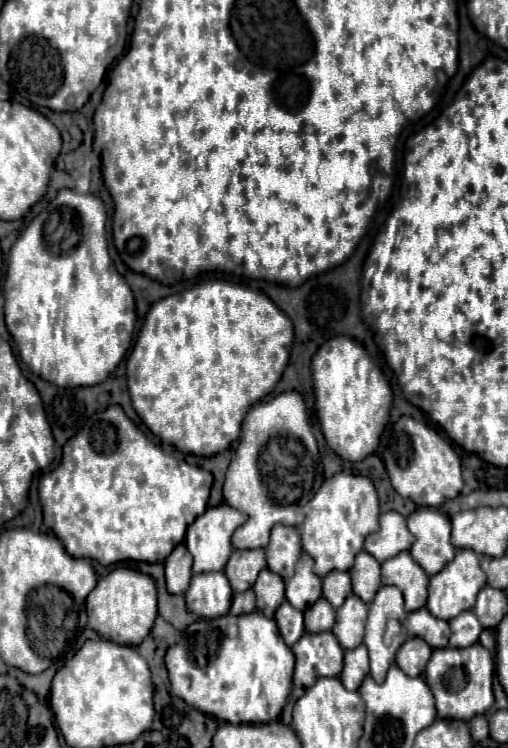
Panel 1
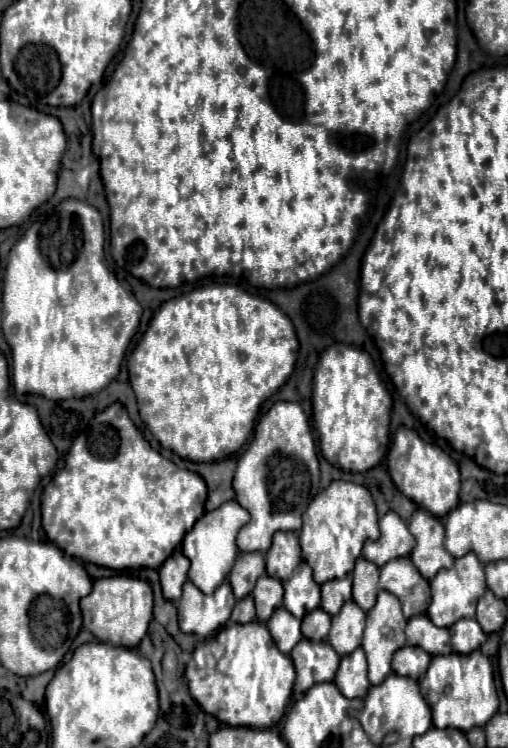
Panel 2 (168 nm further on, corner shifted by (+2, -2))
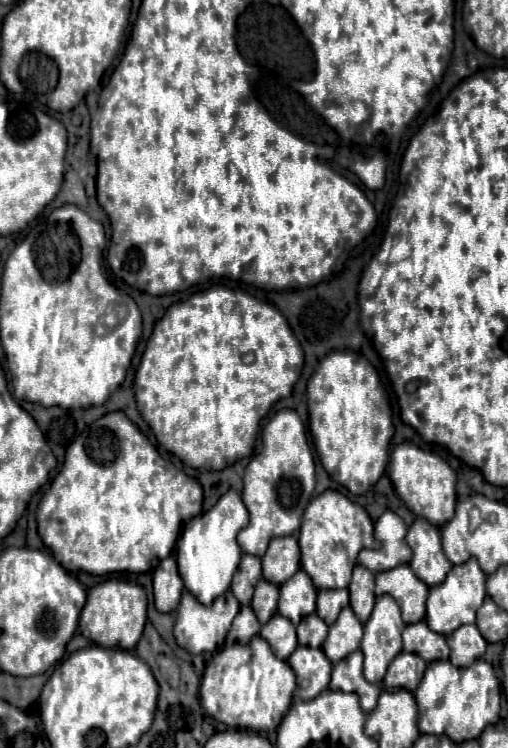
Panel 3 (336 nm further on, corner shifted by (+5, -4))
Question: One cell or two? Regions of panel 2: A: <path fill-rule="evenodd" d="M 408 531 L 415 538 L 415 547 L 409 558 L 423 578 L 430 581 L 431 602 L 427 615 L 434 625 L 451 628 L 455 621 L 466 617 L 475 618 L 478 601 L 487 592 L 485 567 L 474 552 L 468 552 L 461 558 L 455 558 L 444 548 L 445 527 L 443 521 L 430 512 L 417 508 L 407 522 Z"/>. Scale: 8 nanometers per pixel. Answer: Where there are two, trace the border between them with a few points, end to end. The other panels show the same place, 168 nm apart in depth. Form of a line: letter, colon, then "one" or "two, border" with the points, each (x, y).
A: two, border (455, 559), (449, 567), (443, 568), (429, 580)

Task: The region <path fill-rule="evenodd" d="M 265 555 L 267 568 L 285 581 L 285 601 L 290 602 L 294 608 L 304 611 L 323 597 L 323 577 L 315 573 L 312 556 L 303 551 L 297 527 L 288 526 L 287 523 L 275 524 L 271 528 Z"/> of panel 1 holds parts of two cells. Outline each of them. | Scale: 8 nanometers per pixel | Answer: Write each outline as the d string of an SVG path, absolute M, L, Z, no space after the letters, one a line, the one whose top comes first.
M287 523L275 524L271 528L265 548L267 568L280 575L284 581L292 578L300 555L303 553L299 529Z
M303 551L292 578L285 581L285 601L304 611L323 597L323 577L314 570L312 556Z

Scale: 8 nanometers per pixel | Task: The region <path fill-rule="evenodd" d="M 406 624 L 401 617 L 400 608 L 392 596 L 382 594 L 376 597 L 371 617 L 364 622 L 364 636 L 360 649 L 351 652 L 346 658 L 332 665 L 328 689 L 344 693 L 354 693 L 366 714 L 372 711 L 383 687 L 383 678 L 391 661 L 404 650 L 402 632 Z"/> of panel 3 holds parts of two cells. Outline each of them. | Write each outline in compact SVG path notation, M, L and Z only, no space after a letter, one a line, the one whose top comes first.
M389 594L376 597L371 617L364 622L364 636L360 645L361 652L364 654L363 675L367 682L382 685L391 661L404 650L402 632L405 627L400 608L394 598Z
M361 649L351 652L346 658L332 665L328 689L344 693L354 693L366 714L372 711L383 687L371 684L363 675L364 654Z

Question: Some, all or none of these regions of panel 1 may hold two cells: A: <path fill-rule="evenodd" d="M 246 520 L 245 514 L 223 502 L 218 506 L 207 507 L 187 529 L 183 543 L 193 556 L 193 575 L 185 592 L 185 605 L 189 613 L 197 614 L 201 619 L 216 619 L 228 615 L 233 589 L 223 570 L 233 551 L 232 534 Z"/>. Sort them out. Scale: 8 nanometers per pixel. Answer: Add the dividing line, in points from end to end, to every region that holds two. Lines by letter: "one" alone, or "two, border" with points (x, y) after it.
A: two, border (222, 571), (207, 572), (193, 573)

